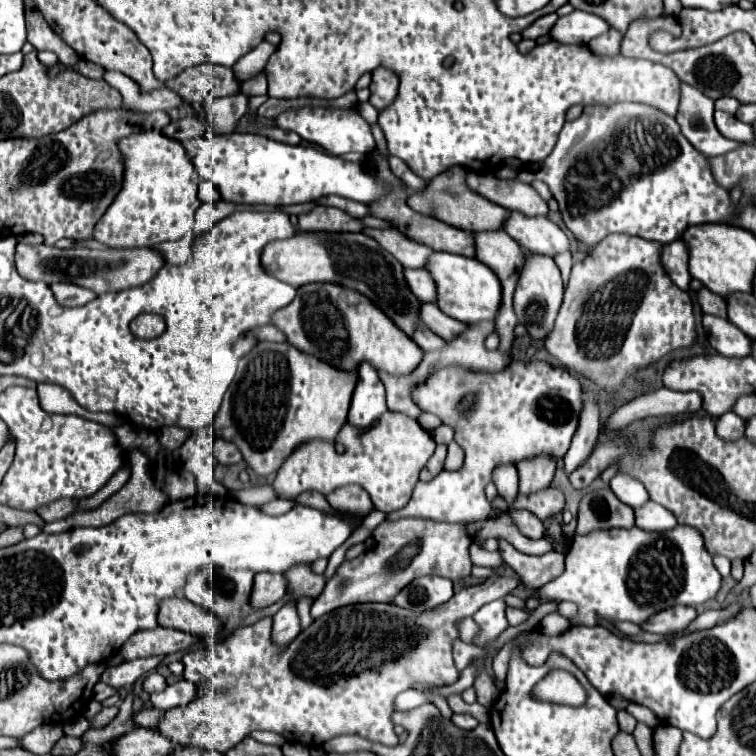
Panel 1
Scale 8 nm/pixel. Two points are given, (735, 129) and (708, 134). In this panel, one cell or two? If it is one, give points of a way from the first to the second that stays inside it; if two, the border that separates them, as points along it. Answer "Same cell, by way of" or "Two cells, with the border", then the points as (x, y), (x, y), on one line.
Two cells, with the border (715, 109), (714, 121), (719, 132), (723, 136), (740, 143)

